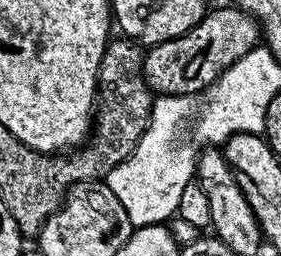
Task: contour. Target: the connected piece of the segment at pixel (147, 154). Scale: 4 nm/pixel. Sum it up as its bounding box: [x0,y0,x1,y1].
[104,95,197,229]

